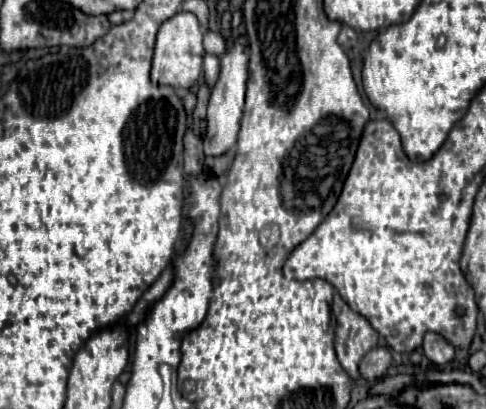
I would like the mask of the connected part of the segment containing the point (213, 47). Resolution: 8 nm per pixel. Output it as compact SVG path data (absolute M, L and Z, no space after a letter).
M207 30L205 36L203 36L203 46L205 46L205 52L209 54L215 54L215 56L221 56L225 52L225 42L219 34Z

